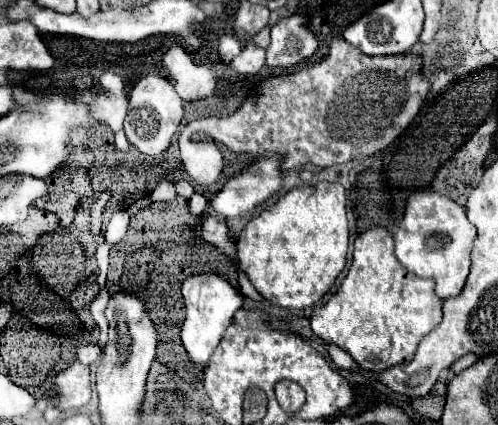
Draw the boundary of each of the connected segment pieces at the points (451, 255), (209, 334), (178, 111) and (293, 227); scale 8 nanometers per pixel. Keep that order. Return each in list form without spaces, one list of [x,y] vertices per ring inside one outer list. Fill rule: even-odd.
[[[421,190],[407,200],[407,212],[395,232],[395,256],[415,276],[433,278],[439,284],[439,288],[435,288],[437,296],[447,300],[459,296],[465,286],[475,234],[475,226],[467,220],[465,210],[459,204],[439,192]]]
[[[199,274],[199,276],[187,278],[181,286],[181,292],[183,292],[185,308],[187,308],[187,318],[181,328],[183,346],[193,362],[207,364],[213,350],[221,342],[223,332],[231,324],[233,314],[241,308],[243,296],[223,276],[215,276],[215,274]]]
[[[145,76],[137,86],[131,90],[129,110],[125,116],[123,127],[131,146],[135,146],[143,156],[159,156],[171,144],[179,124],[183,118],[183,100],[175,92],[173,84],[161,76]]]
[[[319,182],[307,188],[295,188],[287,192],[271,210],[253,218],[237,242],[237,256],[241,270],[249,276],[257,292],[269,302],[283,308],[305,308],[323,298],[333,286],[339,272],[345,268],[345,256],[349,246],[349,226],[345,214],[345,190],[339,182]]]

